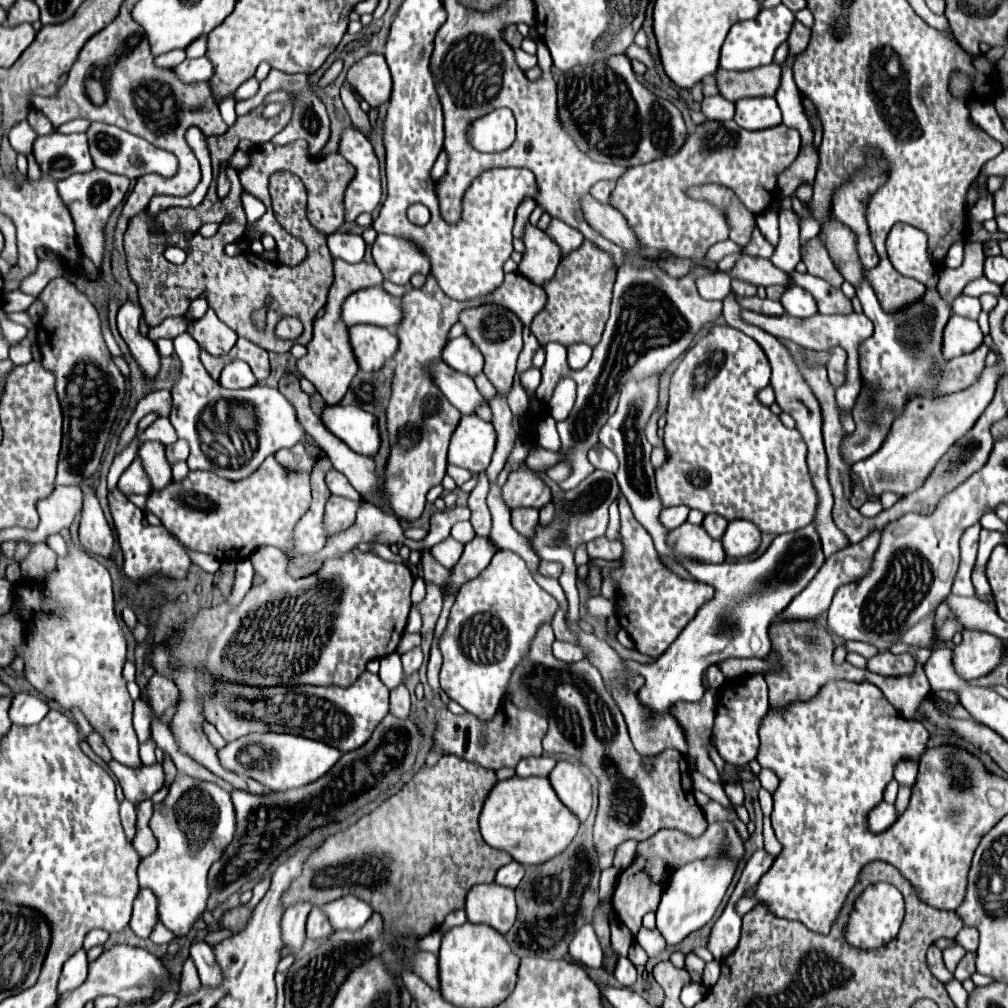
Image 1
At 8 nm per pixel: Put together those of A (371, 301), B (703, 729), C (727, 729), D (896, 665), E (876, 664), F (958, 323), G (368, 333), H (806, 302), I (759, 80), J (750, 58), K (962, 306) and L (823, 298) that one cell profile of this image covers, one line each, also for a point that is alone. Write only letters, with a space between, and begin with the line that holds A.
A
B
C
D E
F
G
H
I
J
K
L

